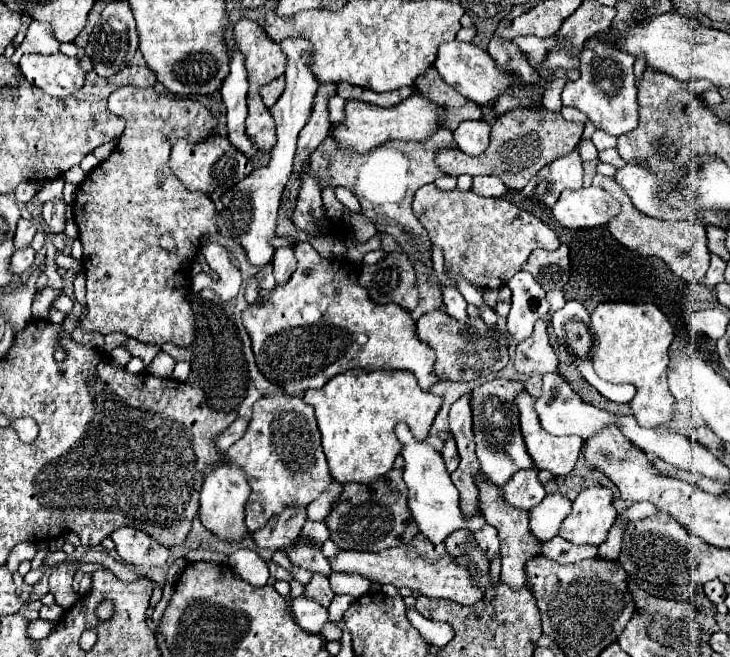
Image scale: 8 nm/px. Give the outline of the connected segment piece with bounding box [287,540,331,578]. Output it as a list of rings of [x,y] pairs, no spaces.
[[[299,540],[299,542],[295,542],[295,546],[291,546],[287,550],[287,554],[293,560],[293,564],[309,568],[311,572],[319,572],[319,574],[323,574],[327,578],[331,576],[331,564],[321,554],[321,548],[317,544],[307,542],[307,540]]]

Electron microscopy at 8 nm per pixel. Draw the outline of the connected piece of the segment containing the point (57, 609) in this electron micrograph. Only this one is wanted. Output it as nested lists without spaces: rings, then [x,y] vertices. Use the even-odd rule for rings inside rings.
[[[53,604],[53,606],[41,606],[41,610],[39,610],[39,616],[43,618],[43,620],[51,620],[51,622],[59,622],[61,620],[61,616],[63,616],[63,608],[61,606],[57,606],[57,604]]]

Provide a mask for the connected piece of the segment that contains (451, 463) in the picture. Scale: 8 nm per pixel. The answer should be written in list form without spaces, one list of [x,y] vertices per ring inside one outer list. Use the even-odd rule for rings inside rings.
[[[447,438],[445,440],[443,450],[441,450],[441,456],[443,456],[449,472],[453,472],[459,466],[459,454],[457,454],[457,446],[455,446],[455,440],[453,438]]]

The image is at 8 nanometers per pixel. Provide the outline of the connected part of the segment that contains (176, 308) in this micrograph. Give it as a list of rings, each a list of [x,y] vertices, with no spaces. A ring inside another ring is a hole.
[[[125,86],[123,90],[115,90],[111,96],[109,96],[109,112],[115,114],[115,116],[121,116],[125,120],[125,132],[123,136],[119,138],[113,154],[101,162],[97,168],[93,168],[87,178],[81,182],[81,186],[77,188],[75,192],[75,202],[73,202],[73,216],[75,216],[75,224],[79,228],[79,240],[83,244],[83,272],[87,276],[87,312],[85,316],[81,318],[79,326],[81,330],[85,332],[99,332],[99,334],[111,334],[111,332],[123,332],[143,344],[153,344],[153,346],[161,346],[165,342],[171,342],[175,346],[189,346],[195,338],[195,316],[193,316],[193,306],[191,302],[187,300],[189,292],[191,292],[191,276],[189,276],[189,268],[191,264],[195,262],[195,256],[199,252],[199,246],[201,246],[201,238],[203,236],[211,236],[211,234],[217,234],[219,232],[219,226],[215,222],[215,216],[217,216],[217,208],[213,204],[213,200],[209,196],[203,196],[203,194],[195,194],[195,192],[189,192],[181,180],[171,172],[169,168],[169,154],[171,154],[171,148],[173,144],[179,140],[179,138],[187,138],[189,142],[191,140],[197,140],[197,142],[203,142],[207,140],[209,136],[217,134],[217,120],[215,116],[211,114],[211,110],[207,106],[203,106],[199,100],[191,100],[191,98],[179,98],[179,96],[173,96],[173,94],[159,94],[155,92],[153,88],[145,88],[145,90],[139,90],[139,88],[133,88],[133,86]],[[163,234],[171,234],[173,240],[175,240],[175,250],[169,252],[165,248],[159,246],[159,238]]]

